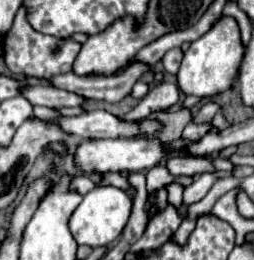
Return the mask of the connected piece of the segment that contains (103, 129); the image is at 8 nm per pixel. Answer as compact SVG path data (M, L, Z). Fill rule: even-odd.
M85 111L77 117L53 117L47 119L47 123L59 125L63 131L67 131L67 135L75 135L75 137L95 137L95 139L117 139L117 137L135 137L139 133L153 133L155 129L159 129L159 123L155 121L141 121L141 123L127 123L127 121L119 121L115 115L107 113L107 111Z

